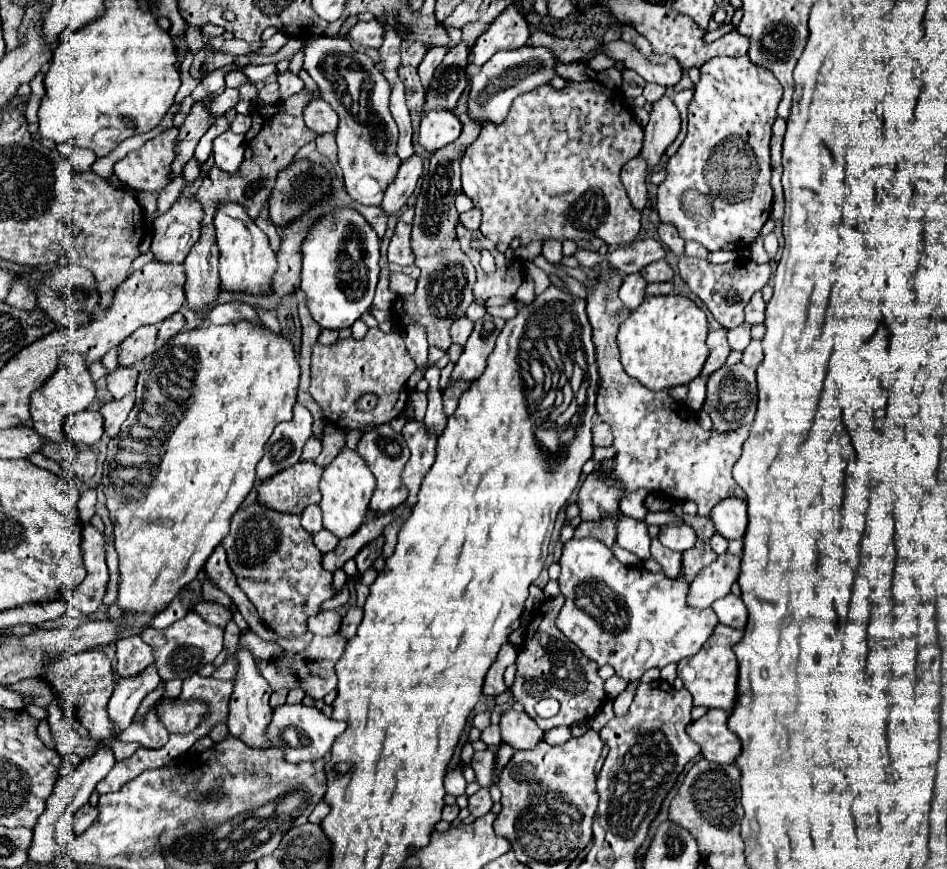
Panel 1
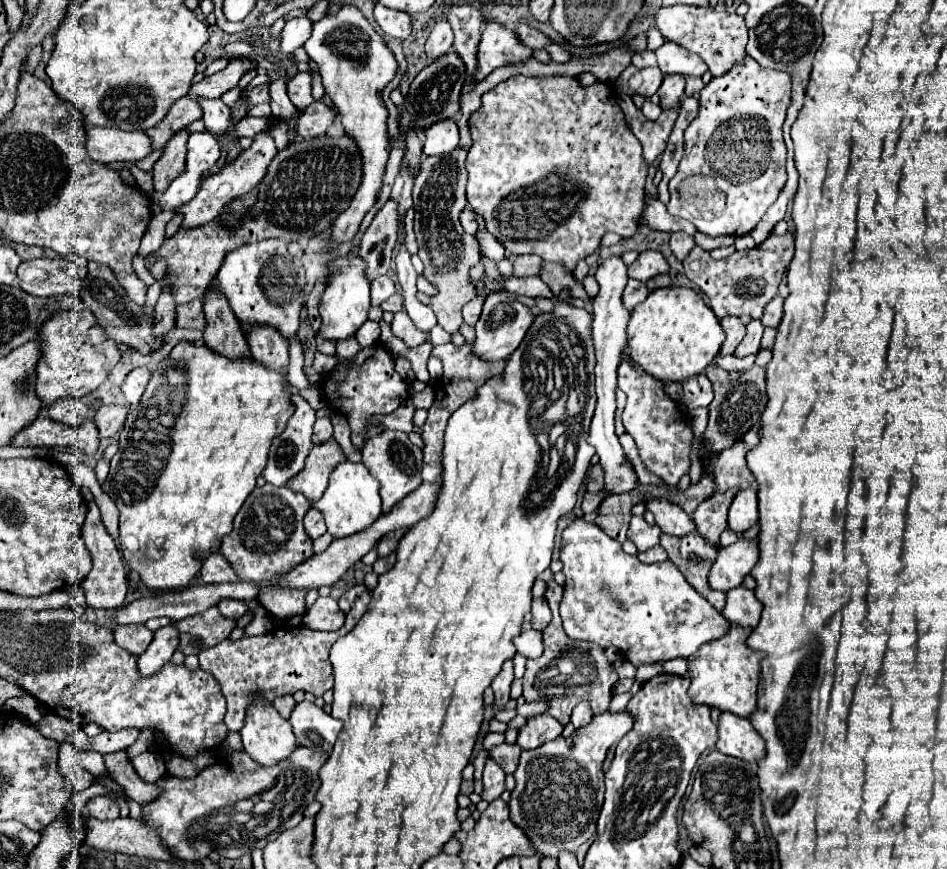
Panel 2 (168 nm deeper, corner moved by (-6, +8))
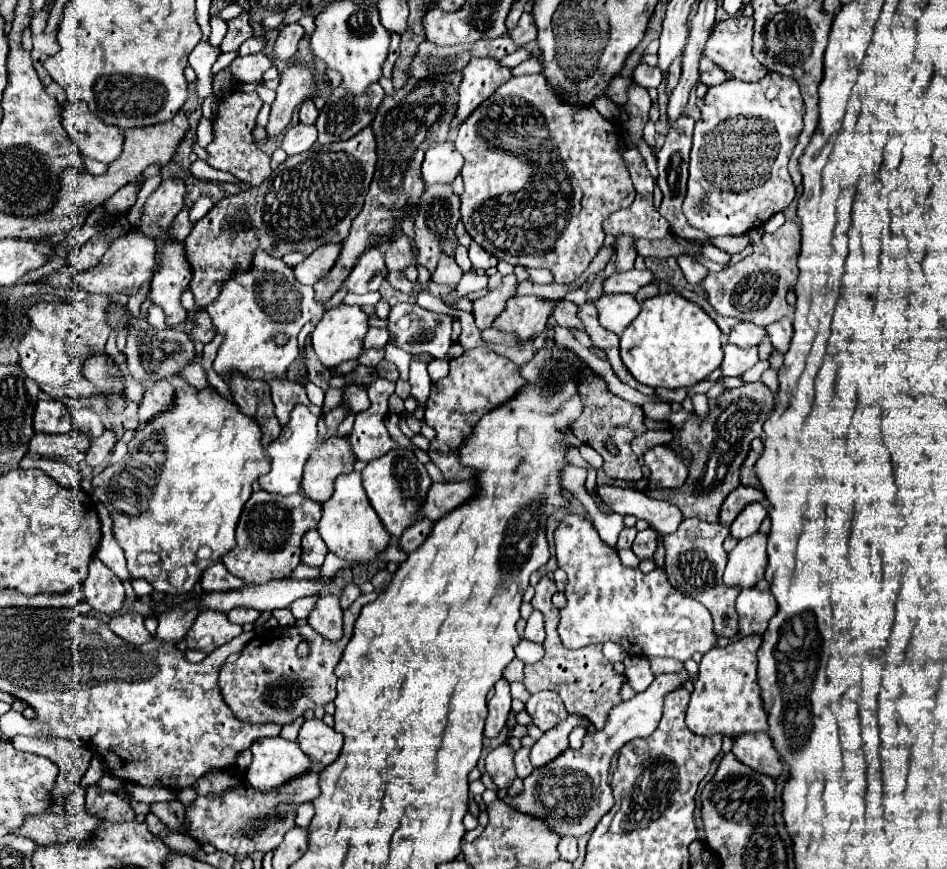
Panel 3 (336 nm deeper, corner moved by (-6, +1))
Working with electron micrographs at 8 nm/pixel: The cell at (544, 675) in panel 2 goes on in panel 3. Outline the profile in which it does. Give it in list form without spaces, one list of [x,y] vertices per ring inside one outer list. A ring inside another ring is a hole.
[[[543,576],[539,580],[539,584],[535,586],[535,608],[539,608],[545,616],[545,632],[547,632],[547,638],[543,642],[545,660],[539,660],[537,664],[525,666],[523,684],[529,690],[529,694],[537,694],[537,692],[543,692],[543,690],[557,692],[561,696],[561,700],[565,702],[567,714],[581,714],[597,730],[601,730],[605,726],[609,710],[621,702],[619,688],[621,688],[625,676],[621,676],[613,670],[613,664],[601,654],[601,646],[589,646],[587,648],[587,660],[569,660],[571,658],[569,650],[563,648],[563,644],[559,640],[559,634],[557,634],[559,608],[555,608],[553,602],[551,602],[551,596],[555,592],[557,592],[557,586],[547,576]]]

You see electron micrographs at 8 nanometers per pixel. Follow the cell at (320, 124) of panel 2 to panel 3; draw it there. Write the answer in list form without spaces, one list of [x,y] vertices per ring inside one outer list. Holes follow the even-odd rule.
[[[295,124],[291,130],[287,130],[281,148],[287,152],[287,156],[295,156],[309,150],[315,142],[317,142],[317,128],[313,124]]]

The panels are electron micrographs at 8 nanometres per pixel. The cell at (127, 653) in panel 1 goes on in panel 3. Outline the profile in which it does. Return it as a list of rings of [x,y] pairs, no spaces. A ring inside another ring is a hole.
[[[127,612],[123,616],[115,616],[109,620],[109,628],[129,644],[145,644],[151,640],[151,634],[143,626],[143,616],[135,612]]]

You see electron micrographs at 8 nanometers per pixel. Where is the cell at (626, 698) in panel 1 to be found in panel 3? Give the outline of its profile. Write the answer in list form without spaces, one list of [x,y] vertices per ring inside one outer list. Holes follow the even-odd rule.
[[[651,658],[651,672],[657,674],[675,674],[683,670],[683,662],[673,660],[673,658]]]

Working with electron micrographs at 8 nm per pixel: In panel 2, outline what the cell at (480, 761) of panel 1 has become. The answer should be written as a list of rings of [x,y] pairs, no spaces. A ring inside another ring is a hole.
[[[503,743],[503,745],[493,747],[489,753],[491,753],[491,757],[495,757],[495,761],[499,761],[499,765],[503,765],[505,773],[513,773],[517,769],[519,755],[521,755],[521,749],[517,745]]]

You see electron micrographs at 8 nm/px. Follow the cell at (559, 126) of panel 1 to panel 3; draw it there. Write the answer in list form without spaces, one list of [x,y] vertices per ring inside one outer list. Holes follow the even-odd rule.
[[[543,74],[513,76],[499,90],[495,90],[493,96],[487,98],[467,120],[463,120],[459,130],[457,130],[455,148],[465,158],[465,164],[463,164],[463,170],[461,170],[463,184],[465,184],[465,192],[461,196],[461,220],[467,228],[467,232],[473,236],[473,240],[477,244],[481,244],[487,252],[491,252],[499,260],[505,260],[513,266],[519,264],[519,266],[525,266],[525,268],[547,268],[547,270],[553,272],[557,284],[575,282],[587,270],[587,266],[591,264],[591,260],[595,258],[595,254],[603,246],[603,240],[605,240],[603,220],[607,216],[611,216],[615,210],[621,210],[621,208],[627,208],[629,204],[633,204],[633,198],[635,198],[635,188],[631,184],[631,178],[627,176],[627,164],[621,156],[619,142],[621,142],[621,126],[617,122],[607,120],[593,106],[591,108],[579,108],[577,104],[567,104],[565,100],[559,100],[559,96],[555,96],[555,92],[551,92],[551,88],[547,88],[547,78]],[[541,116],[543,116],[545,128],[541,128]],[[533,180],[537,180],[537,188],[527,188],[529,184],[533,184]]]

